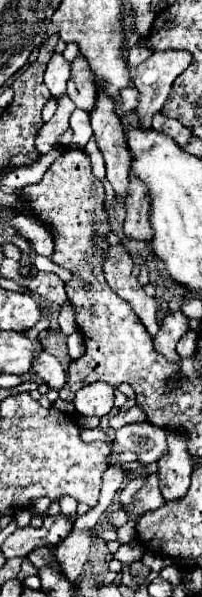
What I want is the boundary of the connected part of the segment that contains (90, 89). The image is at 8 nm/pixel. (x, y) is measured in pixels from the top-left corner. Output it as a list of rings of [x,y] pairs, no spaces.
[[[78,53],[76,59],[72,61],[72,71],[70,71],[70,81],[68,81],[68,97],[76,103],[76,107],[90,111],[96,103],[96,85],[90,75],[90,67],[86,59]]]

